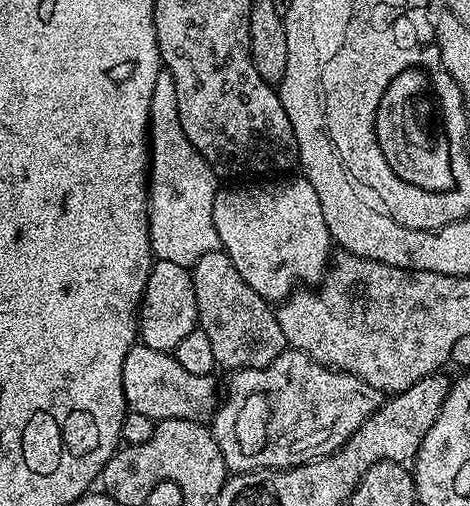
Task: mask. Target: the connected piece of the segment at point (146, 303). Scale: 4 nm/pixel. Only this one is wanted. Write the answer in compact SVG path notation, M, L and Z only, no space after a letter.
M155 259L145 281L143 299L139 303L138 338L149 349L171 353L188 333L197 330L198 321L197 293L193 289L190 270L173 265L173 261Z

